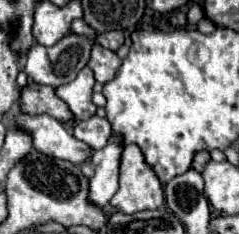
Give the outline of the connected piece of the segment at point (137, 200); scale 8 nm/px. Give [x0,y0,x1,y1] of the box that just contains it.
[109,144,165,214]

